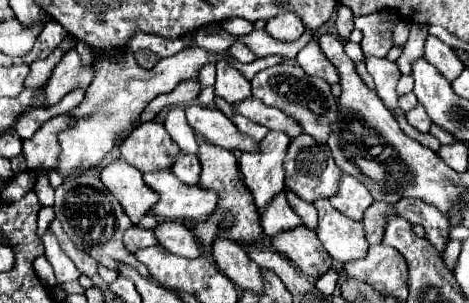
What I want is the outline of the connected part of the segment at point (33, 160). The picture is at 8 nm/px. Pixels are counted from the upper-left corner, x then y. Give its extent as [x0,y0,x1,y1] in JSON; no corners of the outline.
[23,113,69,171]

